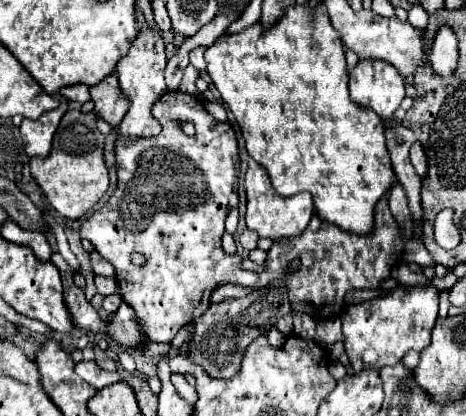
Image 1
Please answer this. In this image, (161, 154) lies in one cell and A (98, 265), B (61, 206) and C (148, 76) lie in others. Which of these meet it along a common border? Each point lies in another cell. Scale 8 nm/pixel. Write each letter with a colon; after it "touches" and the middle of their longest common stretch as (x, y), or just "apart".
A: touches (106, 260)
B: touches (86, 216)
C: touches (154, 117)

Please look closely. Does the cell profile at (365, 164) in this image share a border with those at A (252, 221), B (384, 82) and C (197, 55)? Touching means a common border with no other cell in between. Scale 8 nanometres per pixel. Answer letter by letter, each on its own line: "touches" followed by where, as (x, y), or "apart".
A: touches (277, 192)
B: touches (357, 105)
C: touches (205, 59)

